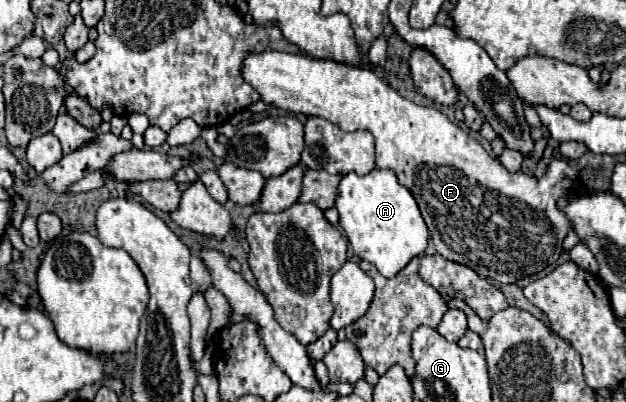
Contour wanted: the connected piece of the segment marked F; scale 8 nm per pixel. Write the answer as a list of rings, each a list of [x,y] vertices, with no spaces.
[[[264,51],[244,59],[242,75],[266,103],[274,103],[292,113],[324,117],[342,131],[370,131],[376,139],[376,167],[394,171],[398,183],[414,195],[436,251],[448,261],[472,267],[478,275],[498,283],[516,283],[558,261],[562,239],[572,227],[556,207],[556,201],[560,195],[582,191],[582,183],[566,159],[552,161],[542,179],[524,175],[522,171],[510,173],[498,163],[498,159],[490,157],[474,137],[448,121],[438,109],[416,105],[398,95],[368,67],[338,63],[332,59],[314,59],[310,55]]]

